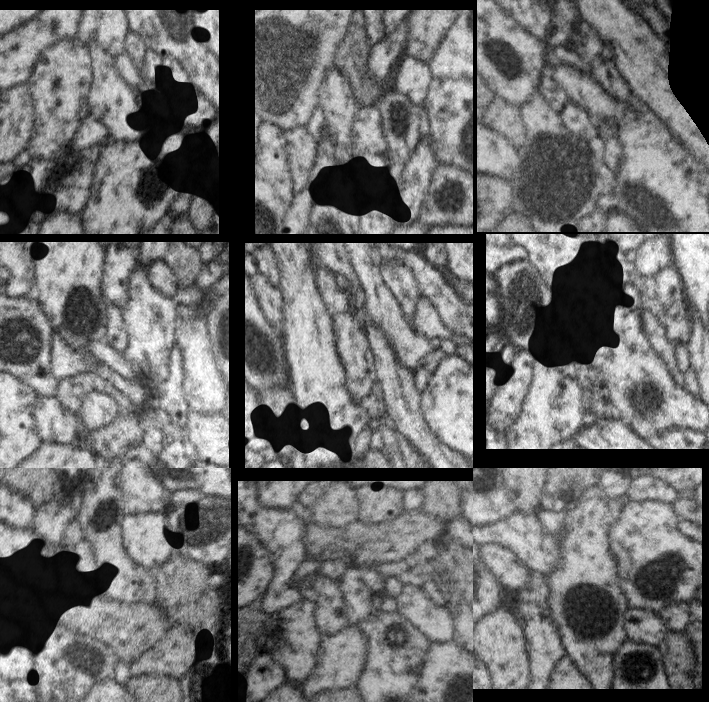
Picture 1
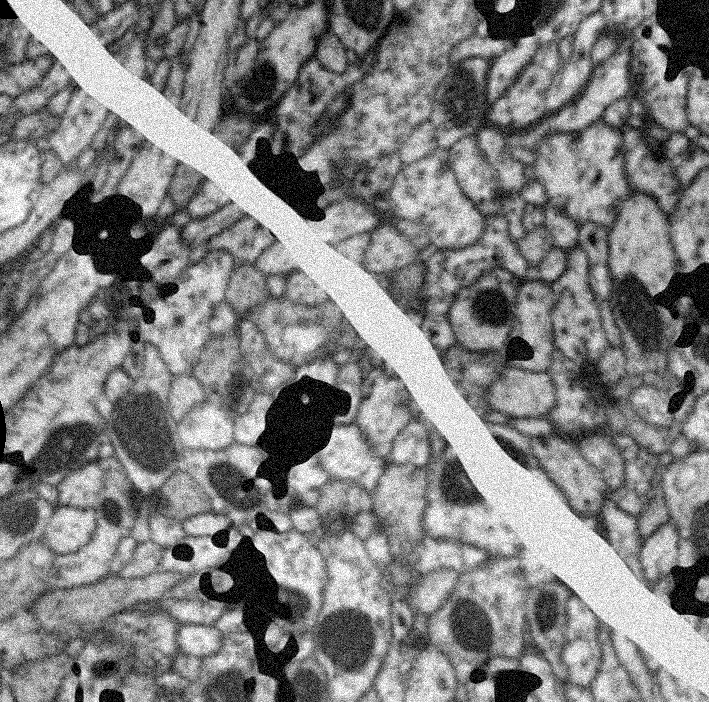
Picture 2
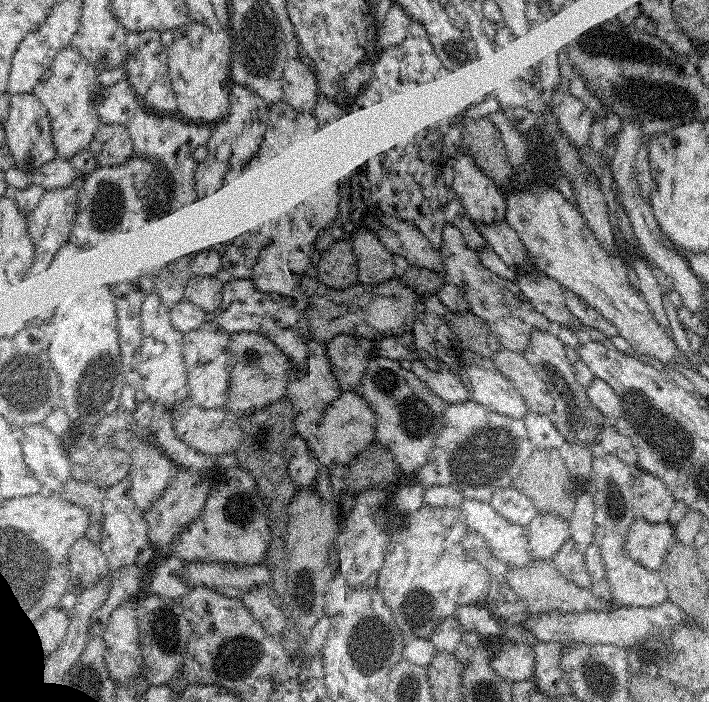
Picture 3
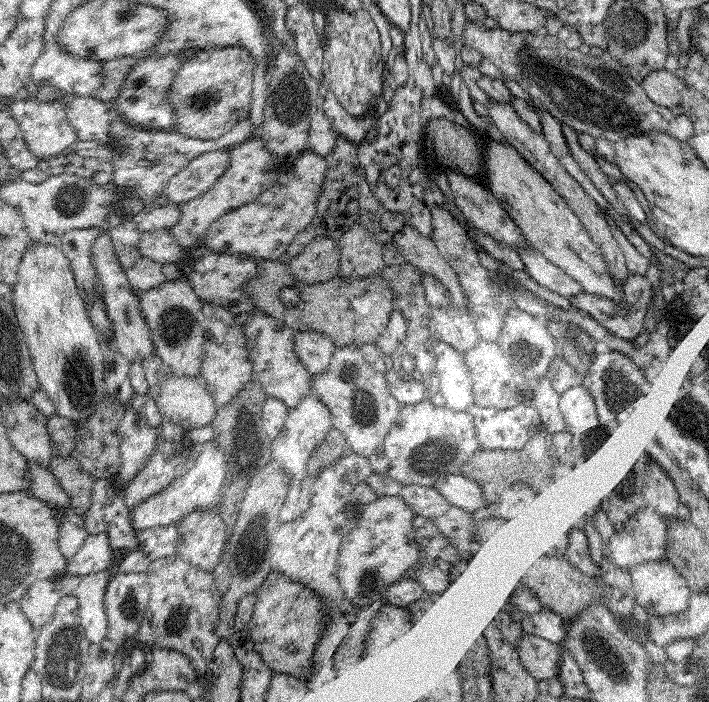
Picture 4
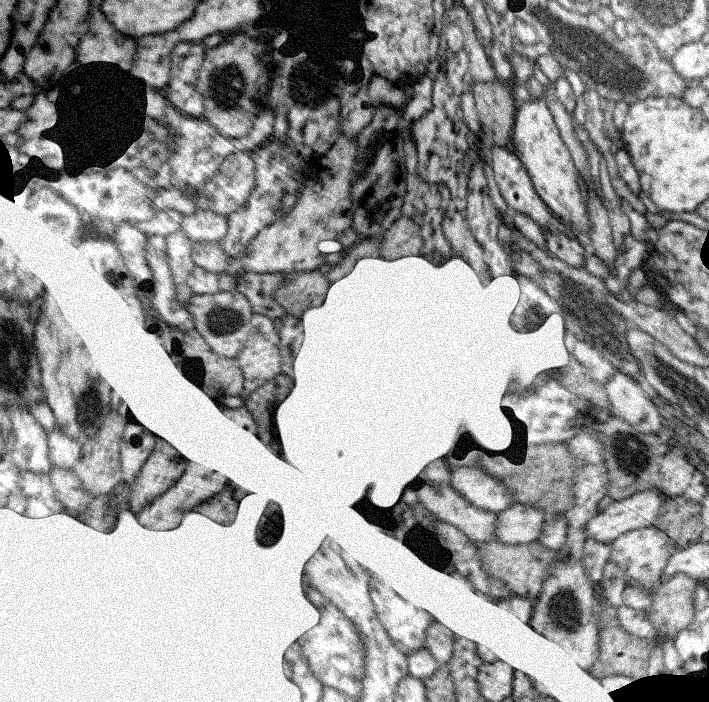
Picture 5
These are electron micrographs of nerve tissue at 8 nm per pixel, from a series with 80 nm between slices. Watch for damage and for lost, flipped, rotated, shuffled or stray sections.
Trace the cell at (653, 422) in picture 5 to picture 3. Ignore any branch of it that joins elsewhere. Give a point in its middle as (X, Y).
(602, 395)

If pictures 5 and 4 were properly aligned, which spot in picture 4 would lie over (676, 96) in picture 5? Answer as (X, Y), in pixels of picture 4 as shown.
(661, 129)

